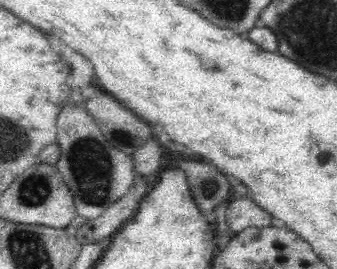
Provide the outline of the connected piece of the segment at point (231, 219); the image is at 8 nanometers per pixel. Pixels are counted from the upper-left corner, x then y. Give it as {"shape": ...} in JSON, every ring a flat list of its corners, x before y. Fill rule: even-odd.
{"shape":[[236,196,225,214,229,229,236,234,248,226,263,228,274,223,270,213,246,197]]}

